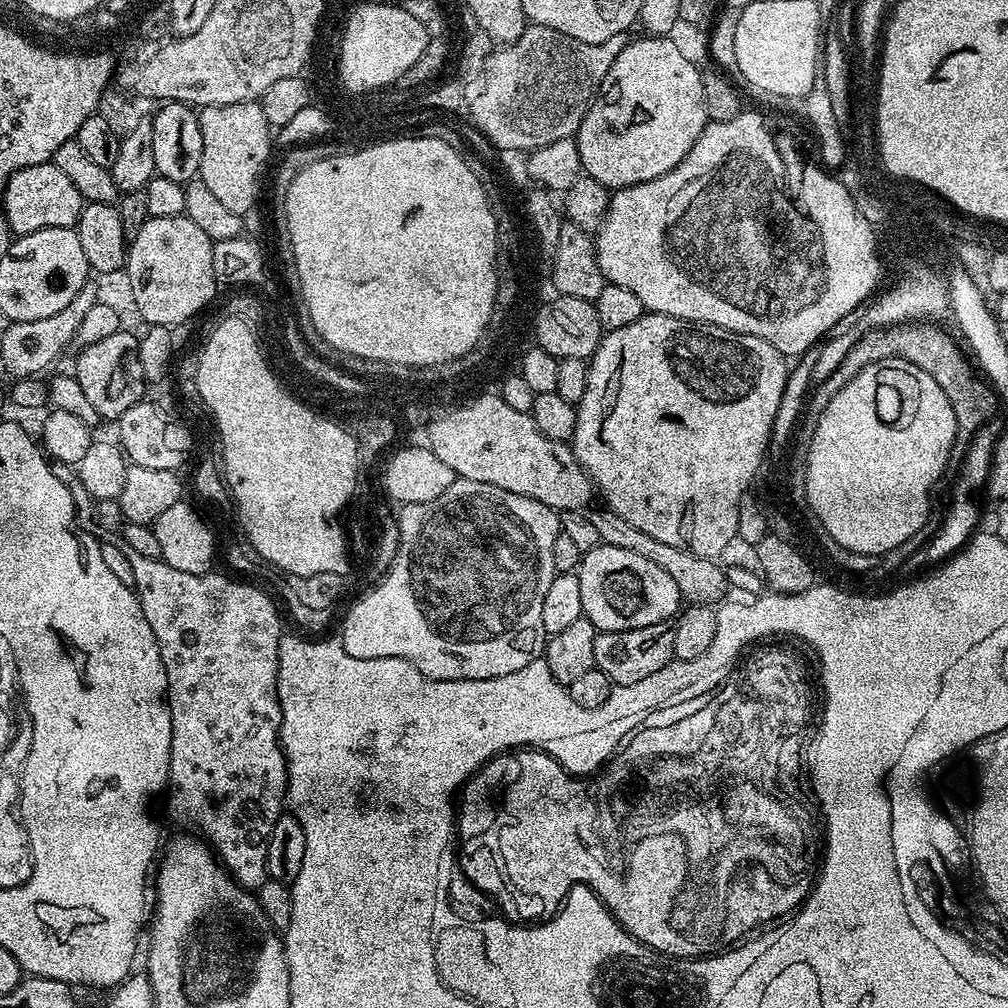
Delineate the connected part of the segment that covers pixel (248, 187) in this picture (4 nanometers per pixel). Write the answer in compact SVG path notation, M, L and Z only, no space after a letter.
M247 100L237 104L206 106L199 109L198 115L202 126L202 162L198 176L228 210L243 217L260 200L255 190L256 172L269 167L268 155L272 152L273 133L266 122L266 114L262 114L259 103Z

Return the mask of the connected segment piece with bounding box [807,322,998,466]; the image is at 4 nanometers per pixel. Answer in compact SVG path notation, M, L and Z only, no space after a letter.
M915 322L868 332L854 343L853 348L842 359L838 368L825 381L817 383L811 389L807 400L812 404L812 412L816 412L816 408L820 408L824 400L834 398L834 394L838 394L838 390L842 390L842 386L850 382L850 378L857 376L872 361L889 360L890 358L905 360L918 366L918 370L926 370L926 374L930 374L930 378L934 378L934 382L942 386L942 394L946 394L946 402L950 402L950 410L954 410L954 422L956 423L956 437L952 443L952 453L948 463L952 466L959 466L964 460L964 455L968 453L972 435L997 415L998 397L991 383L970 363L965 349L963 347L960 349L952 341L951 334L943 332L942 329L944 328L939 323Z

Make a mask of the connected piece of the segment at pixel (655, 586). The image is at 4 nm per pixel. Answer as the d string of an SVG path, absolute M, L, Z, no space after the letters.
M601 546L585 552L578 575L584 616L601 632L625 632L638 626L663 624L681 611L682 597L670 574L630 550Z

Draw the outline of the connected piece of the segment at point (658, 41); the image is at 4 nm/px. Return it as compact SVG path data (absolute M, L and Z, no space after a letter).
M648 34L643 38L645 40L633 39L622 54L618 54L574 137L583 175L602 182L609 190L650 182L674 170L674 166L690 154L694 142L698 142L702 130L710 123L701 69L691 64L667 36Z

